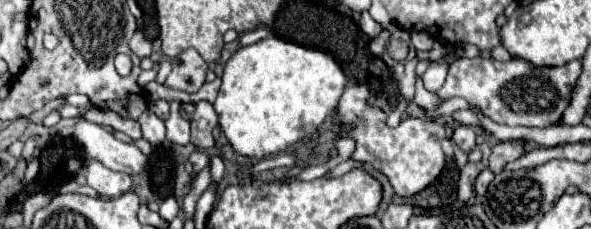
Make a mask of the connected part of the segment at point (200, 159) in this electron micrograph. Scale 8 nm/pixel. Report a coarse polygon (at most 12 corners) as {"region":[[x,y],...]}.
{"region":[[193,151],[189,161],[199,173],[207,163],[209,155],[203,151]]}

